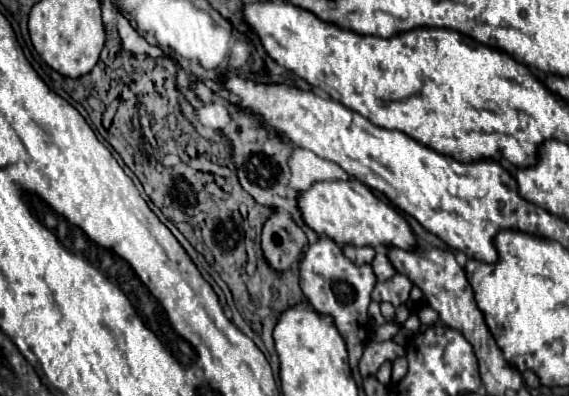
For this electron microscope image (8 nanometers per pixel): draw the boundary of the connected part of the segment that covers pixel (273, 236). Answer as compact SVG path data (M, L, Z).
M273 211L261 231L261 249L269 267L277 273L289 271L293 261L301 257L305 245L307 237L303 229L291 221L289 213Z

